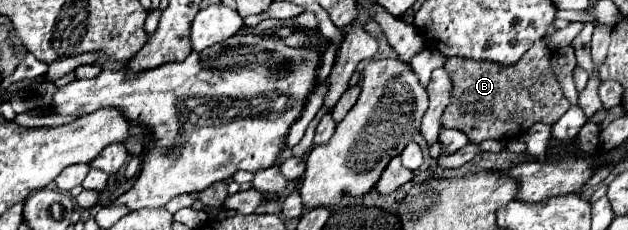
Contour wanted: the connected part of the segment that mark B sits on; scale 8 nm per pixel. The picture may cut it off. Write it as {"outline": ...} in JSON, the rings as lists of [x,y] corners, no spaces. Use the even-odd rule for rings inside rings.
{"outline":[[[537,40],[515,66],[503,66],[503,64],[493,64],[493,62],[473,62],[473,60],[463,60],[463,58],[447,58],[445,70],[449,72],[453,80],[453,94],[441,118],[443,128],[461,130],[463,134],[467,134],[469,142],[483,142],[489,138],[495,138],[495,140],[517,138],[525,134],[537,122],[555,124],[569,110],[571,104],[563,96],[561,86],[551,70],[551,56],[553,54],[545,46],[545,40]]]}

